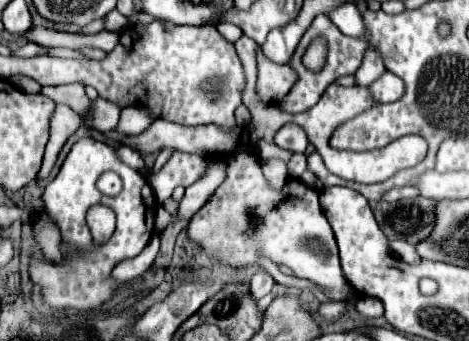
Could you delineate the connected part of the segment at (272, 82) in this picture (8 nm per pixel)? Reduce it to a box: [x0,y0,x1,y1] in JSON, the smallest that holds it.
[257,48,297,102]

